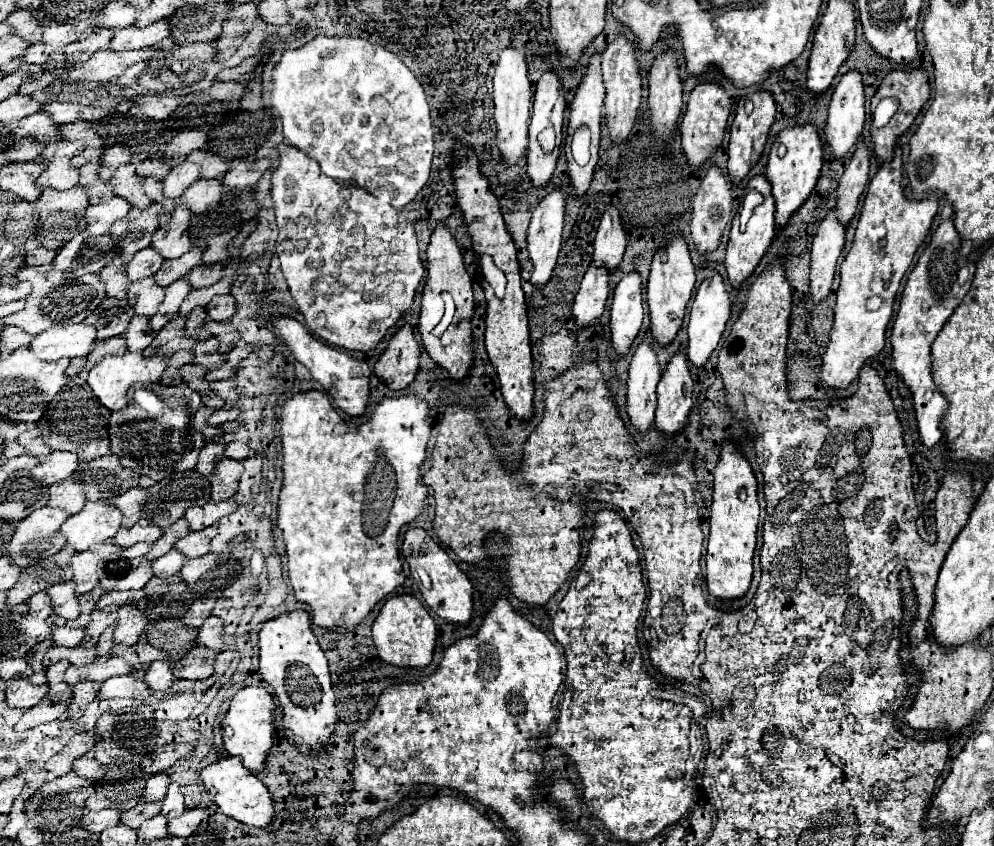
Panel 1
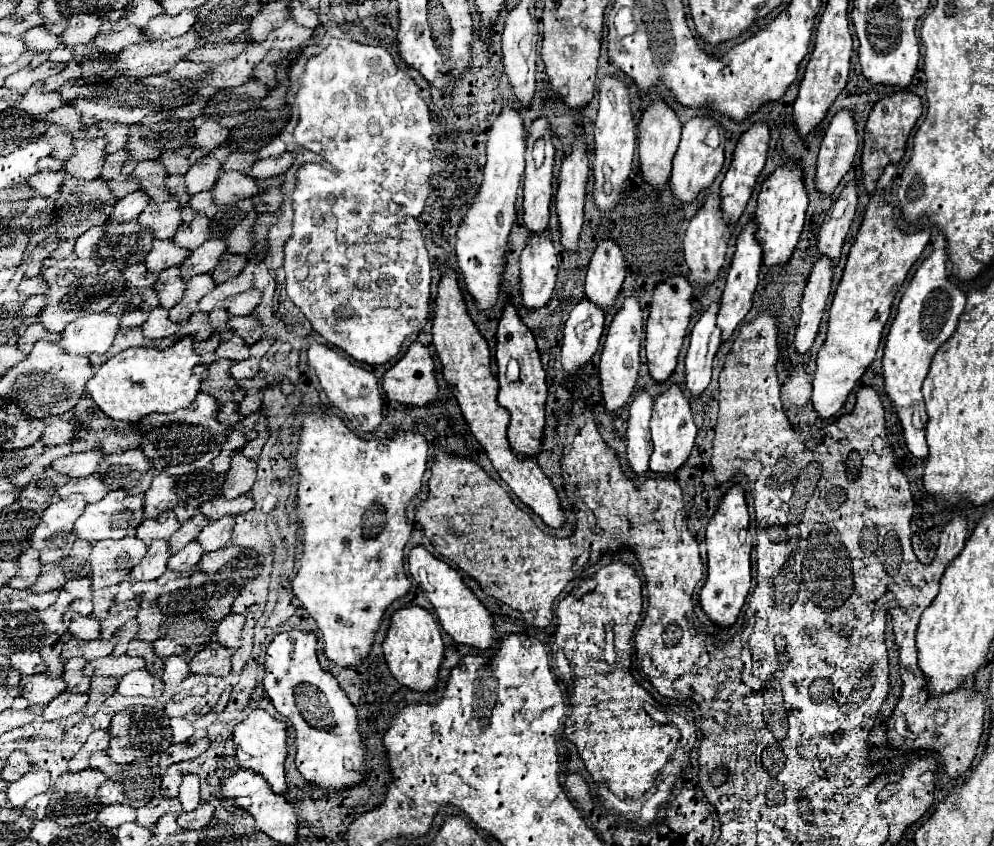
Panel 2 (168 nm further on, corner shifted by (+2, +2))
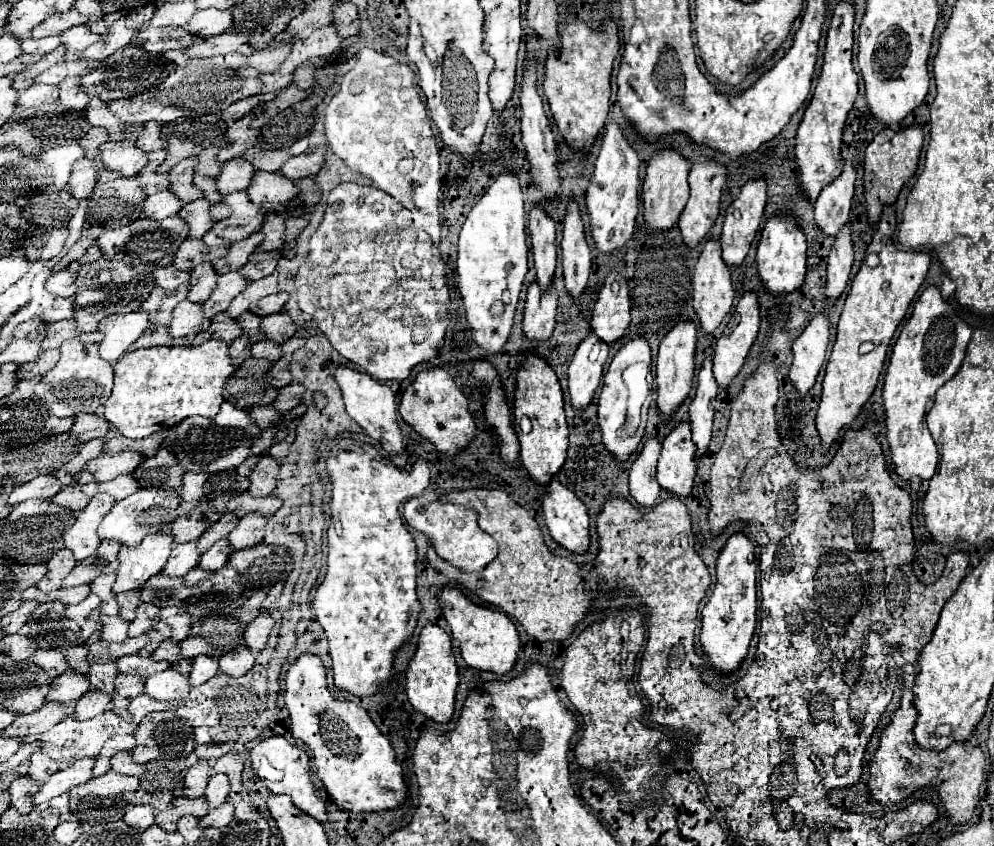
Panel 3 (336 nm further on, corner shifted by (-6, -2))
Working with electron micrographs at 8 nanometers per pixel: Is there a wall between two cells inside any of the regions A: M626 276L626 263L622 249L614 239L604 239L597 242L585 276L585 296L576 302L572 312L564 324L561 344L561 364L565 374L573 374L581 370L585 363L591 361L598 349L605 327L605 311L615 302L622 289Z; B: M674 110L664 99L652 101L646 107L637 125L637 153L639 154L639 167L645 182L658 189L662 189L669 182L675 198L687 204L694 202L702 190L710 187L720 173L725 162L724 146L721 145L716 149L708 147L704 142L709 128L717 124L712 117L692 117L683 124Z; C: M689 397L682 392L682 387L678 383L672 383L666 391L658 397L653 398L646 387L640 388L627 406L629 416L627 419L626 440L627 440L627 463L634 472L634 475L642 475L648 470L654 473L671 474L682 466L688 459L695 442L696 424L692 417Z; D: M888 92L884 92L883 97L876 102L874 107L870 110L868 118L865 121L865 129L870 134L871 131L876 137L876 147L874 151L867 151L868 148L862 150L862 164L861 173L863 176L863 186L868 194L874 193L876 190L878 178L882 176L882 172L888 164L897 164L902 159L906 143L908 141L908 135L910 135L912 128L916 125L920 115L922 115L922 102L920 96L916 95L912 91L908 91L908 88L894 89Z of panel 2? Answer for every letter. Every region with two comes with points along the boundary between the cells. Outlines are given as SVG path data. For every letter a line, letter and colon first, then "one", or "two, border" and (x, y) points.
A: two, border (585, 296), (595, 302), (605, 310)
B: two, border (683, 124), (680, 129), (680, 139), (671, 160), (669, 181)
C: two, border (655, 398), (648, 423), (652, 442), (651, 454), (648, 460), (649, 469)
D: one

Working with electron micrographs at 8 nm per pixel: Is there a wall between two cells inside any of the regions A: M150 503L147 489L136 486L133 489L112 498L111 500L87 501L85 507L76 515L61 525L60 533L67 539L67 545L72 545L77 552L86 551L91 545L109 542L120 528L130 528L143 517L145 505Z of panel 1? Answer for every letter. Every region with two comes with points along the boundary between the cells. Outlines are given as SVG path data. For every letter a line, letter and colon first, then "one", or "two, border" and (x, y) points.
A: two, border (110, 502), (122, 513), (121, 523), (123, 527)

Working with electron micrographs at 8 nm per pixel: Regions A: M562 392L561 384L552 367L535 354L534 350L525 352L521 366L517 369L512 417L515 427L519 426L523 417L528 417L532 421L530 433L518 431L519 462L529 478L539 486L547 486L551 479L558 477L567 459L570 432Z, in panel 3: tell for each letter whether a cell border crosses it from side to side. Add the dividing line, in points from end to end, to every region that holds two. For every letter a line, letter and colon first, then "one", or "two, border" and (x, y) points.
A: one

